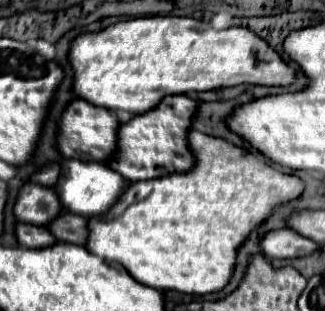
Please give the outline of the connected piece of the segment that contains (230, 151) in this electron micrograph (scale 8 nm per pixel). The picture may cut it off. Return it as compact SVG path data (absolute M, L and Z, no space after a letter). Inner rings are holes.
M197 130L187 132L187 146L195 160L193 168L129 184L105 214L87 218L89 234L85 248L107 262L121 264L145 286L185 294L209 294L221 290L229 282L235 250L247 238L251 228L261 224L271 214L273 206L297 198L303 192L303 182L297 176L281 174L263 156L255 158L231 142Z

